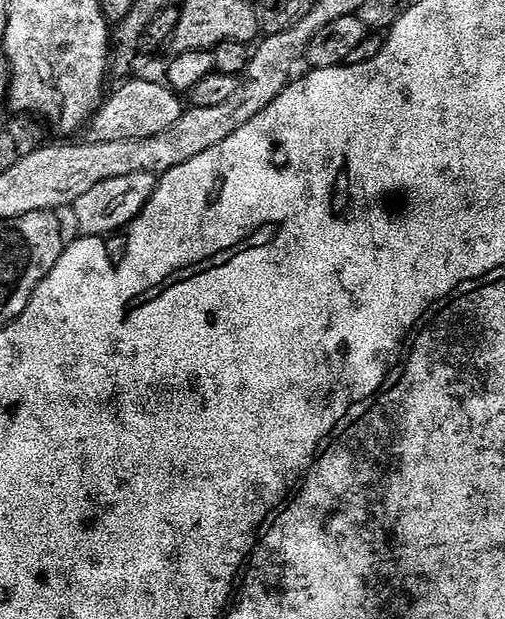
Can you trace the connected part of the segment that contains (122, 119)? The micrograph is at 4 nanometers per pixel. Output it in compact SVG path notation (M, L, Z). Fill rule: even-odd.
M129 79L121 83L116 93L109 95L101 104L94 117L98 142L122 142L126 138L150 138L154 134L162 134L162 130L170 130L174 122L178 122L182 105L181 97L168 87L167 83L155 84L152 80Z

